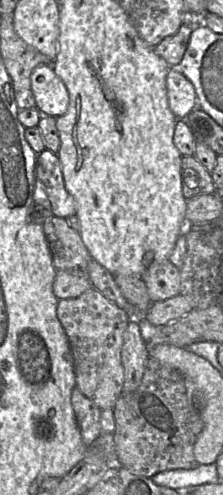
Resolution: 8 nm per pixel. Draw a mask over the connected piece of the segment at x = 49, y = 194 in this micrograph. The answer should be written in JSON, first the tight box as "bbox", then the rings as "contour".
{"bbox":[34,149,76,219],"contour":[[[44,149],[37,154],[35,167],[34,203],[51,210],[64,219],[76,215],[76,204],[67,191],[57,153]]]}

